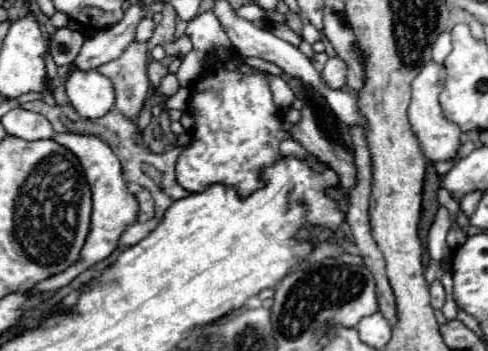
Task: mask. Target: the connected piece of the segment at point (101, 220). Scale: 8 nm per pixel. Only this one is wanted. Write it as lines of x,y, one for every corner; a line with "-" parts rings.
62,133
62,135
56,137
56,141
60,145
68,147
84,167
86,181
88,181
90,191
92,191
92,221
90,221
90,233
88,233
86,243
84,243
84,247
80,251
80,259
76,263
72,263
64,273
58,273
58,275
54,275
50,279
44,279
36,287
36,291
58,291
60,287
68,285
74,277
78,277
80,273
84,273
86,269
90,269
98,261
106,259
118,247
118,241
120,241
120,235
122,235
124,227
136,221
136,211
138,211
136,197
128,191
126,181
122,177
120,161
116,159
112,149
102,139
96,139
94,135

